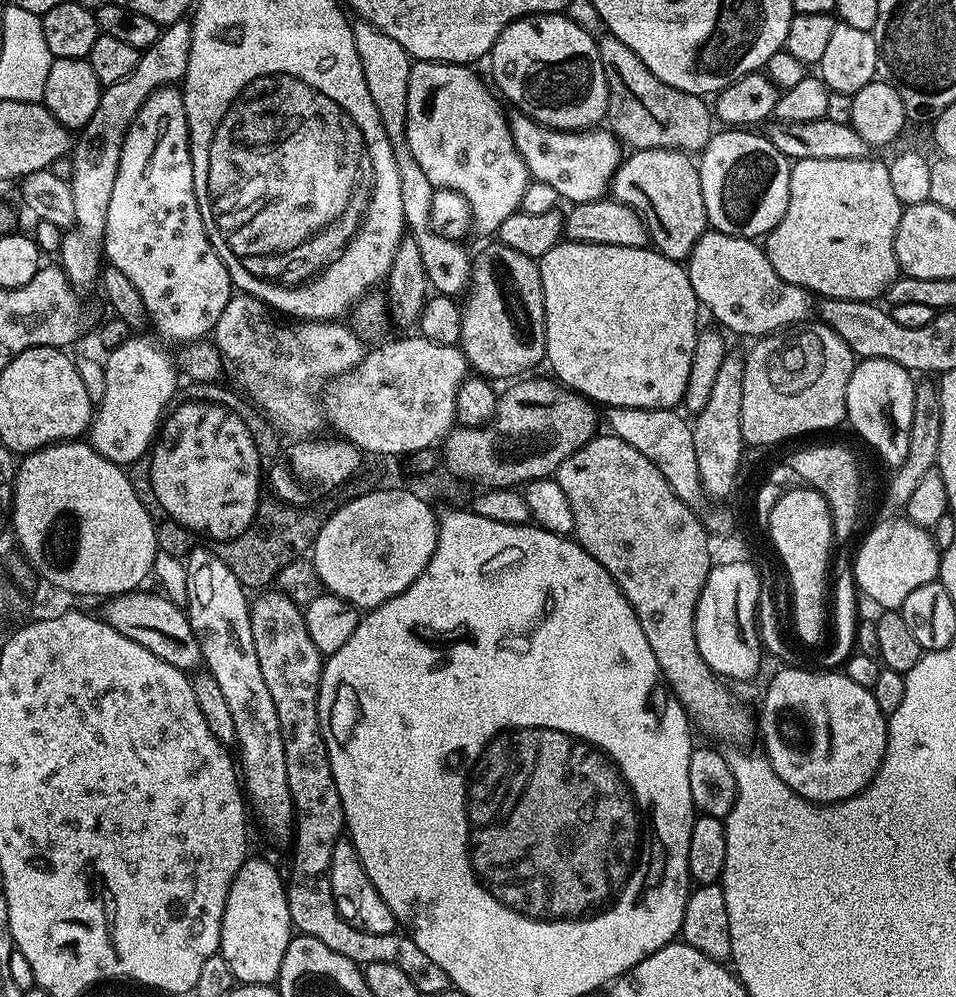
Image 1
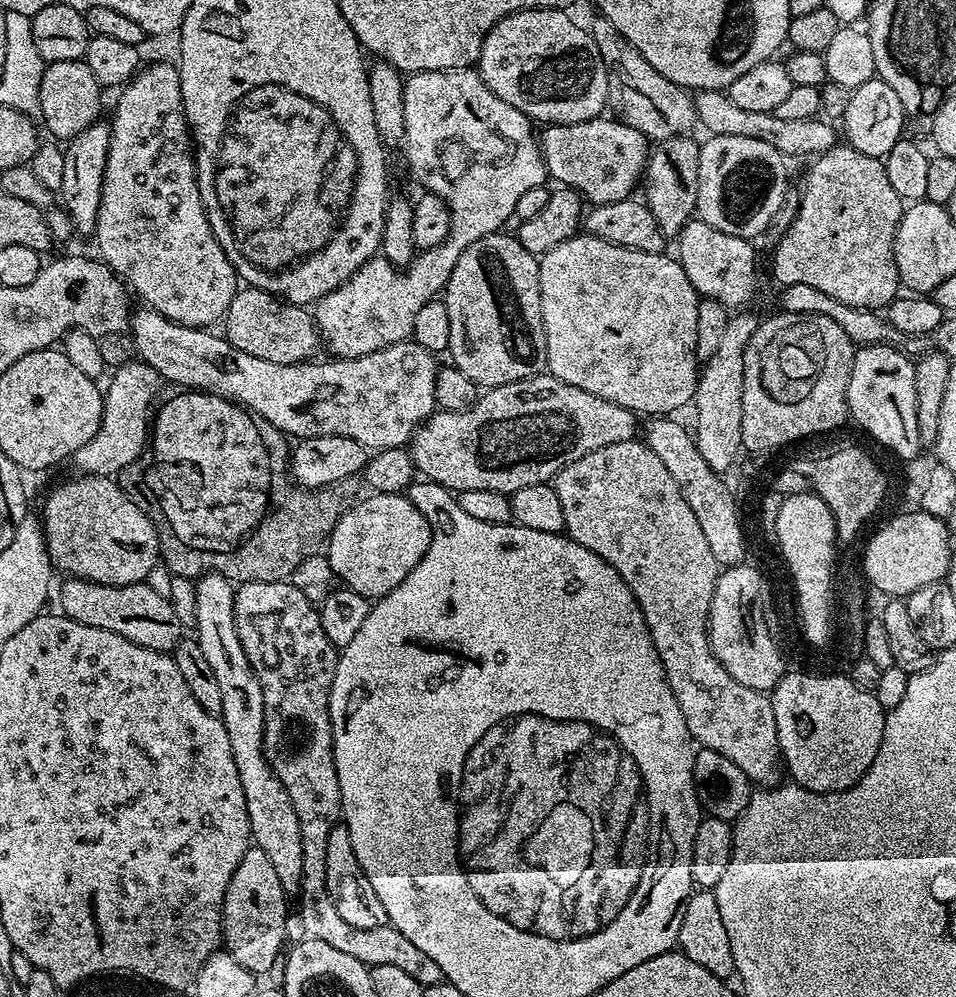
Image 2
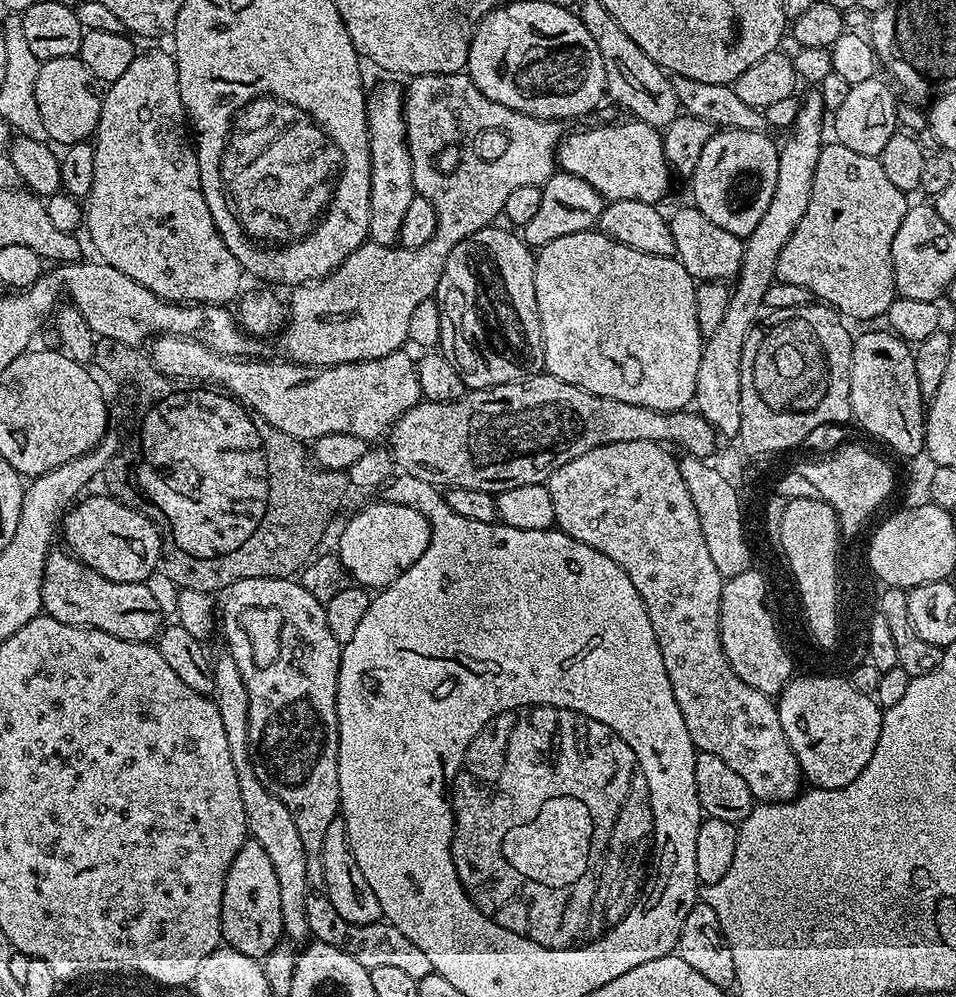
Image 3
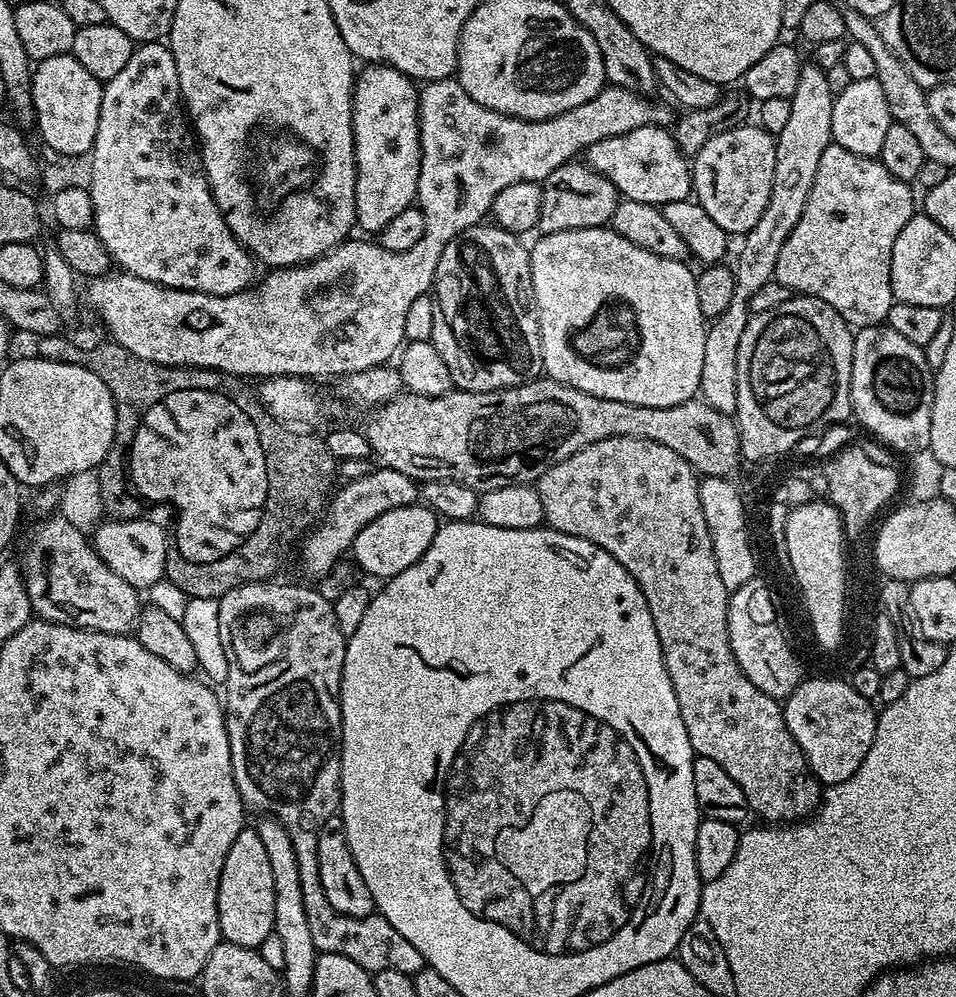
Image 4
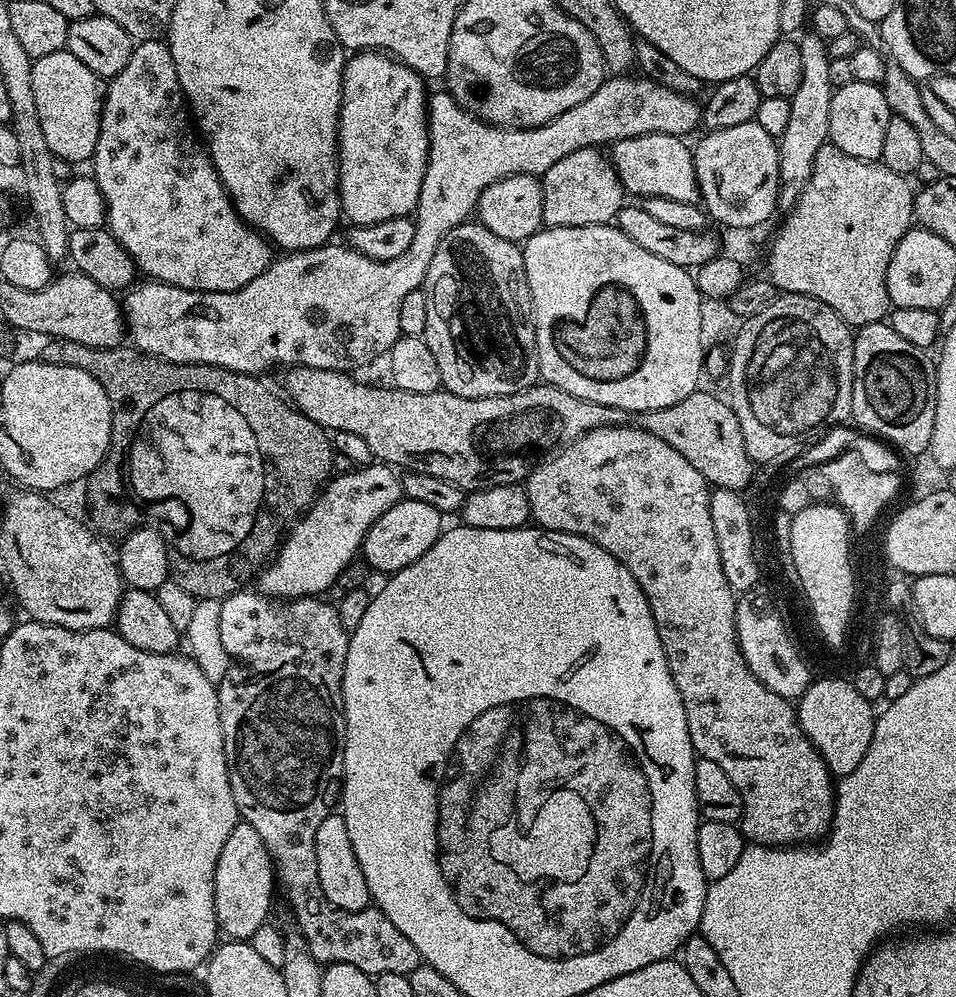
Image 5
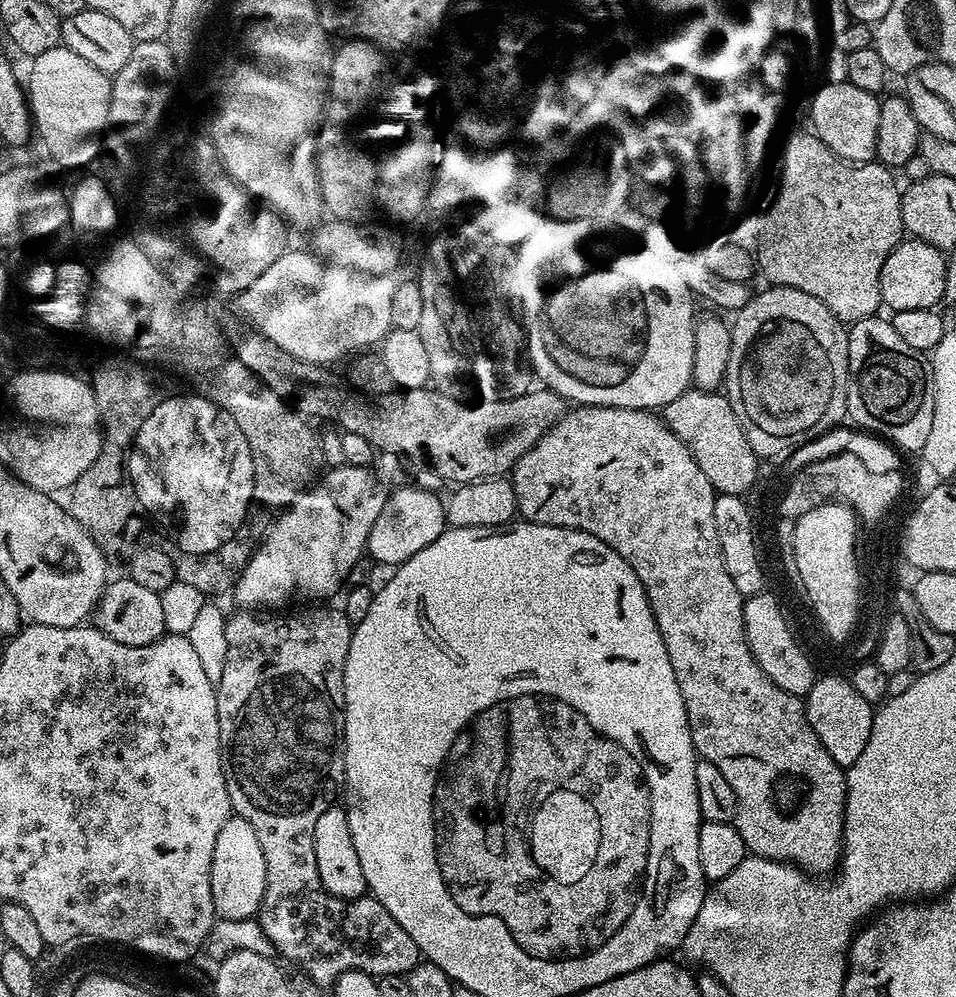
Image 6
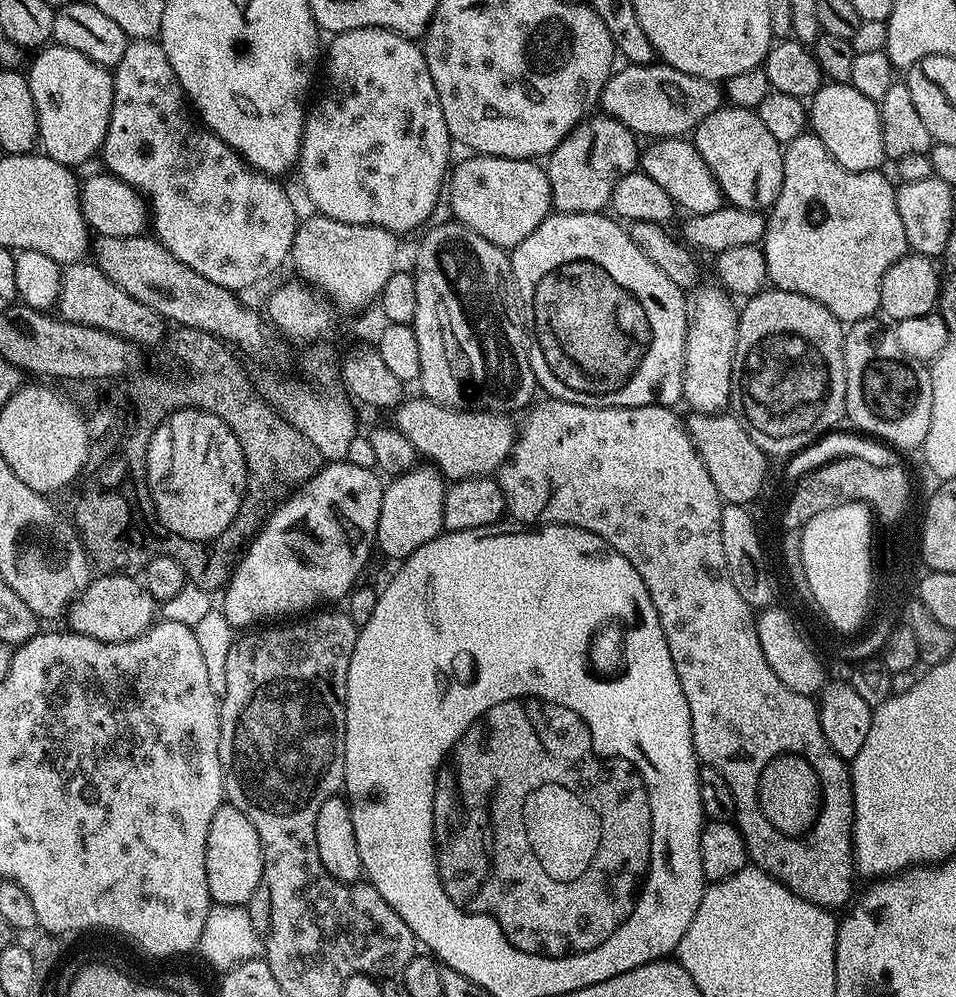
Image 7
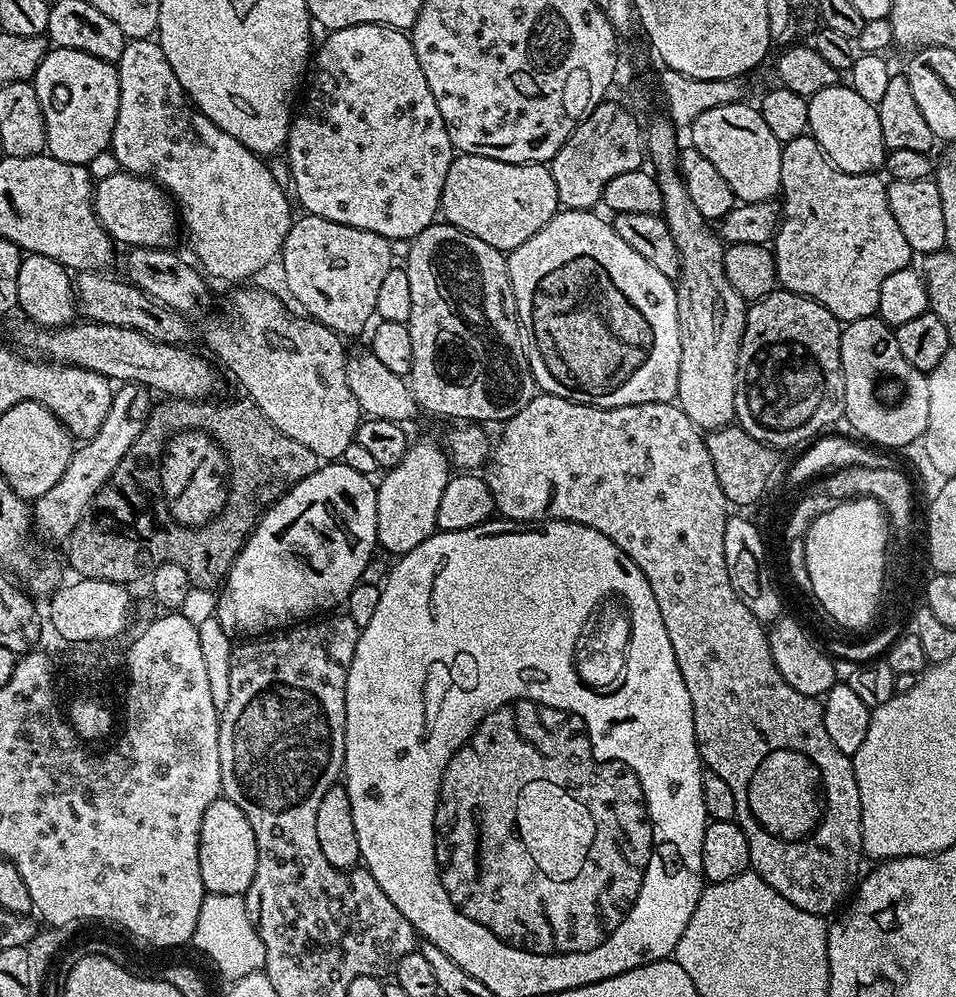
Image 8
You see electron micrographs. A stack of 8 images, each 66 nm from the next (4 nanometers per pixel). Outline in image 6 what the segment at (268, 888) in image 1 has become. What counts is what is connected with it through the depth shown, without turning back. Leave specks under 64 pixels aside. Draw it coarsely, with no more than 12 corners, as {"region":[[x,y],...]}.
{"region":[[246,818],[218,830],[210,890],[221,920],[251,920],[266,854]]}

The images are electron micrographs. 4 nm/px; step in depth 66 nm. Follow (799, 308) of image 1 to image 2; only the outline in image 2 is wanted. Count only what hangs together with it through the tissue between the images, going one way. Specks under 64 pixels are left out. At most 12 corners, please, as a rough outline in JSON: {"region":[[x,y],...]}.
{"region":[[699,218],[675,255],[701,297],[740,310],[756,292],[753,241]]}

